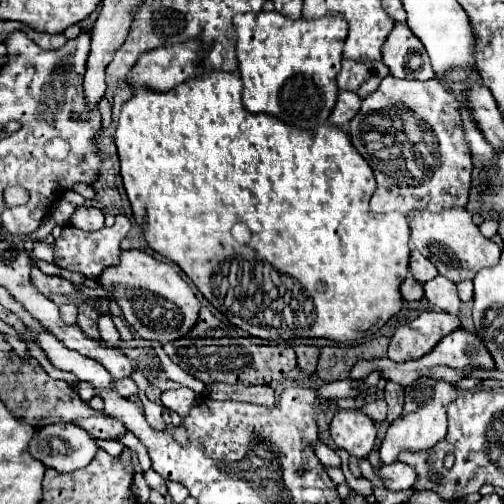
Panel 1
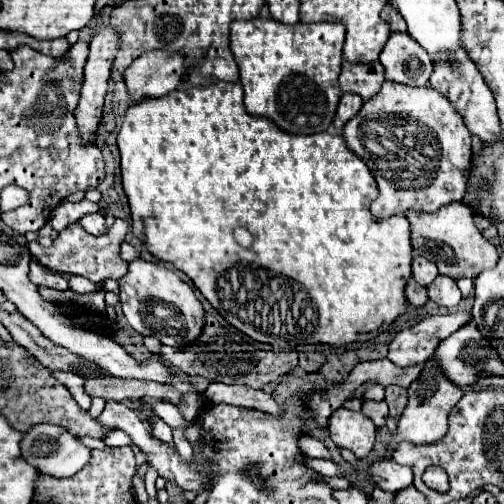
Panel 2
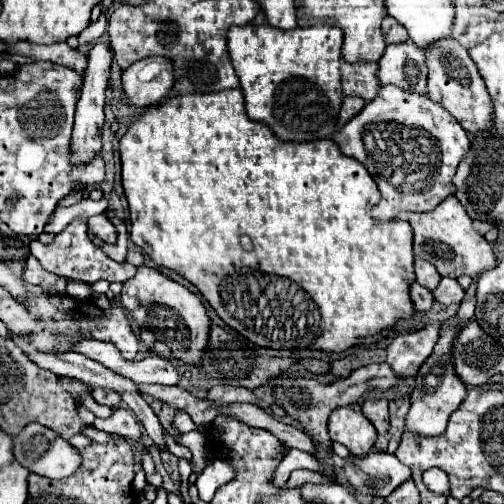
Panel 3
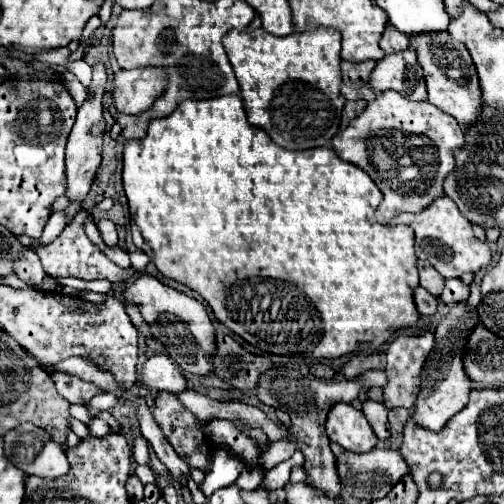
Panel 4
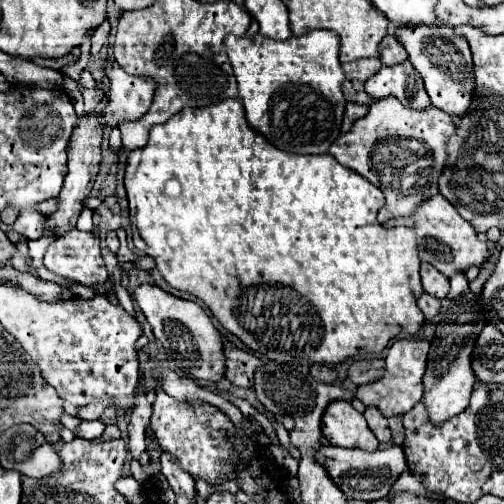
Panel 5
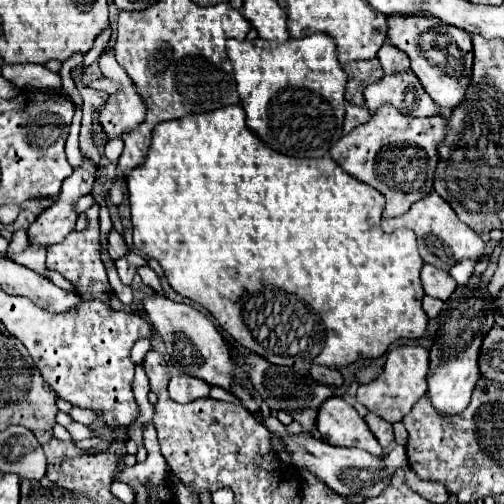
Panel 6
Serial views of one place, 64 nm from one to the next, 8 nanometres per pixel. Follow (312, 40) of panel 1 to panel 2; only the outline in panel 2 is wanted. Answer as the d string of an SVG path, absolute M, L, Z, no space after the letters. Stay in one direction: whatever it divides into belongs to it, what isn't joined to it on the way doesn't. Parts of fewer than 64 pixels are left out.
M252 18L234 20L230 32L230 48L240 68L248 114L266 116L294 134L316 134L332 126L342 96L338 86L346 38L342 22L284 24L274 18Z

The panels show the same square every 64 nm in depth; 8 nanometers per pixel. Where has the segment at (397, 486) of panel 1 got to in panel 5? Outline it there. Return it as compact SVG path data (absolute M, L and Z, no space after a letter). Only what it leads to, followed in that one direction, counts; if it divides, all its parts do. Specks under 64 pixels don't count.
M322 446L322 452L316 454L316 458L328 468L328 474L336 482L336 486L354 500L372 502L388 496L392 484L398 480L398 476L406 470L406 458L402 452L402 446L388 446L384 450L364 452L364 450L348 450L338 446Z

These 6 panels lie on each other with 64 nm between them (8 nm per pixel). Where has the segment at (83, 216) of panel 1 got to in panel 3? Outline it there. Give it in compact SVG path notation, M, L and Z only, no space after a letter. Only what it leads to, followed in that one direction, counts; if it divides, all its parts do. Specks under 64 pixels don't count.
M98 214L98 216L92 216L88 220L88 230L98 236L100 240L108 242L108 244L114 244L116 242L116 230L114 230L114 224L110 222L110 218L106 214Z

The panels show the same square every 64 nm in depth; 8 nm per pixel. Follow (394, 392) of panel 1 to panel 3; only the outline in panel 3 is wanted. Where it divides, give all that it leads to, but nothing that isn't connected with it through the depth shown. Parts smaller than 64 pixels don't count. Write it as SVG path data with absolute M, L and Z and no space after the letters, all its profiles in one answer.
M402 396L389 401L389 434L390 444L388 444L388 452L394 454L398 444L400 444L400 436L404 432L404 416L410 409L410 399L407 396Z

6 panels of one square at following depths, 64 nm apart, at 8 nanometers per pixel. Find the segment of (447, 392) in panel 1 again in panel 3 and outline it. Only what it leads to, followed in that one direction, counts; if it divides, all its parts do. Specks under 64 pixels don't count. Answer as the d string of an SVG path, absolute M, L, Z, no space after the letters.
M446 326L442 332L442 338L436 342L434 352L428 356L428 360L420 366L416 374L416 386L410 396L410 410L406 414L406 430L414 432L416 436L440 436L446 430L446 422L450 414L462 404L466 396L466 384L462 384L452 372L452 356L450 356L450 346L454 342L458 328Z

